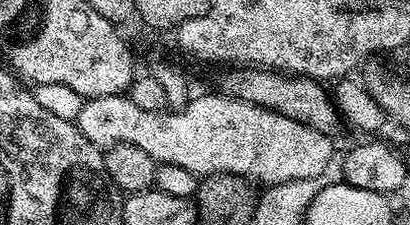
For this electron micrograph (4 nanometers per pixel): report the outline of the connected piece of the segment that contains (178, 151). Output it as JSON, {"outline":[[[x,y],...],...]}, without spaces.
{"outline":[[[221,91],[206,93],[203,97],[191,96],[183,109],[160,113],[136,107],[136,103],[132,103],[129,95],[91,97],[83,100],[76,124],[78,130],[99,147],[132,143],[140,147],[140,151],[148,151],[148,155],[156,163],[182,167],[184,171],[192,171],[199,179],[214,177],[217,173],[231,173],[246,178],[255,186],[260,185],[258,187],[288,183],[289,180],[310,179],[312,176],[320,175],[336,153],[336,147],[330,142],[333,140],[327,134],[316,131],[296,119],[288,119],[271,109],[235,97],[227,97]]]}

